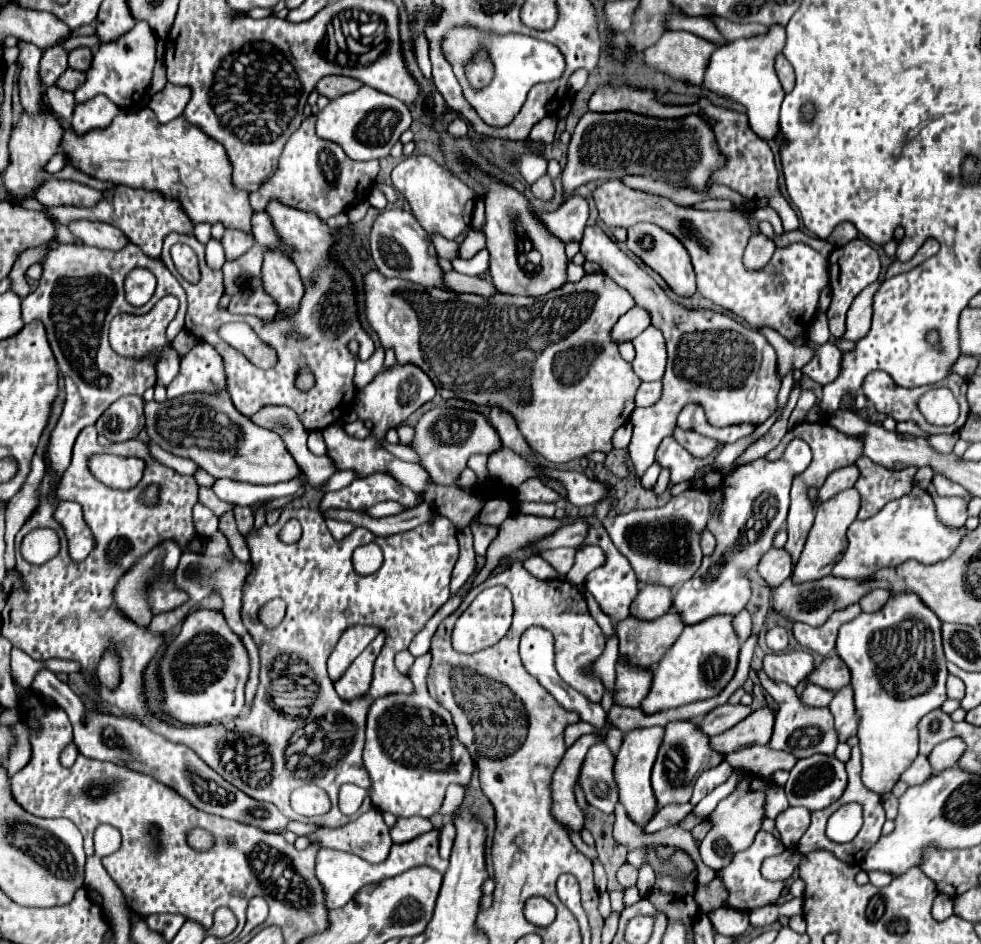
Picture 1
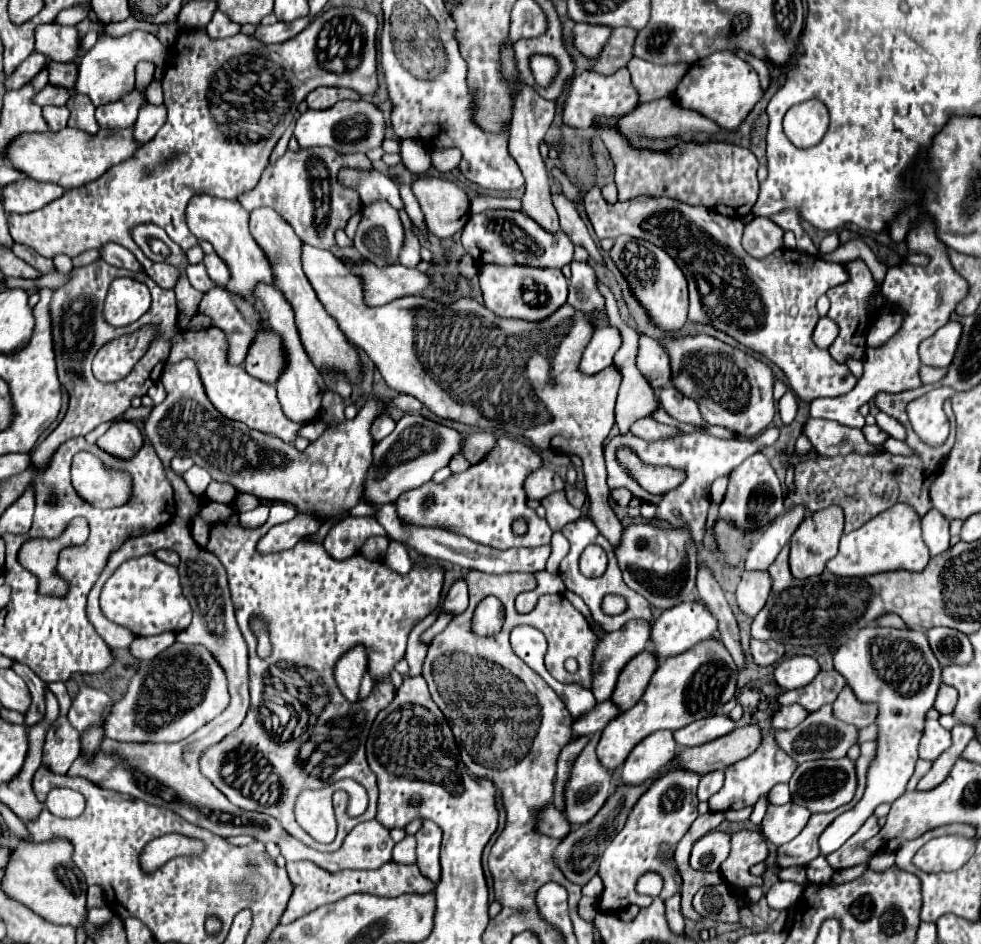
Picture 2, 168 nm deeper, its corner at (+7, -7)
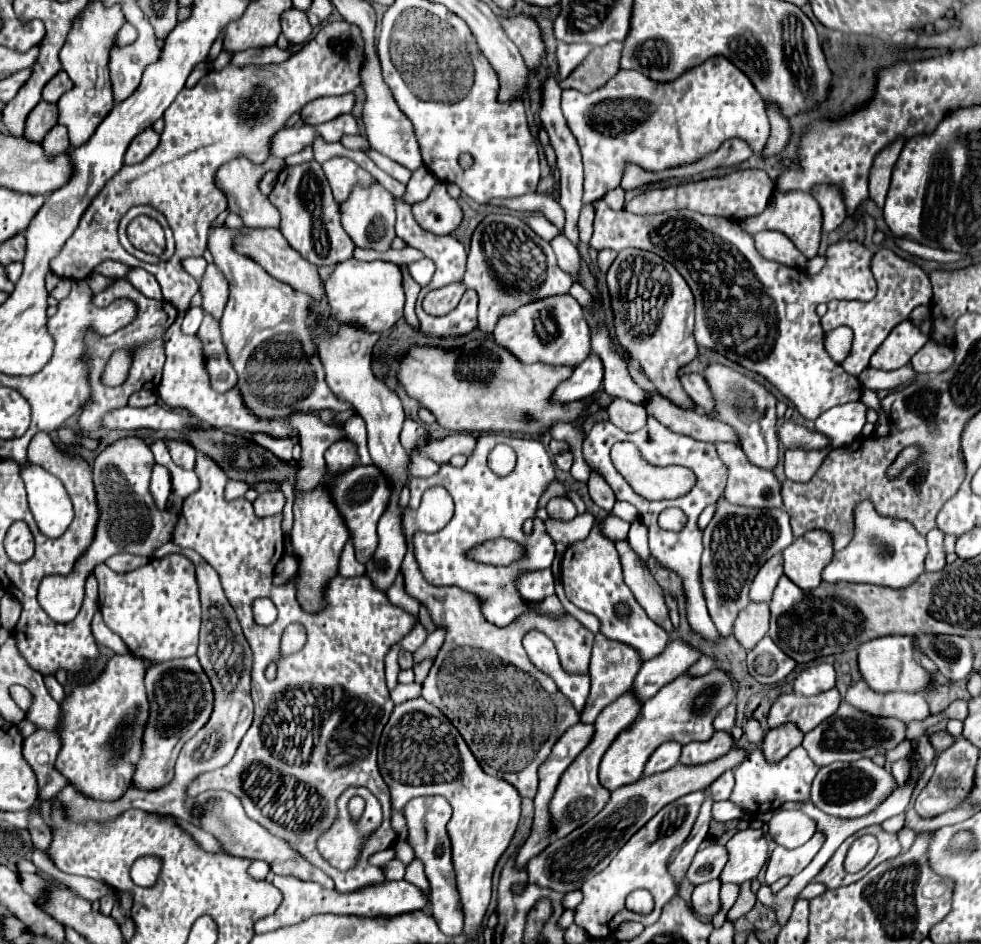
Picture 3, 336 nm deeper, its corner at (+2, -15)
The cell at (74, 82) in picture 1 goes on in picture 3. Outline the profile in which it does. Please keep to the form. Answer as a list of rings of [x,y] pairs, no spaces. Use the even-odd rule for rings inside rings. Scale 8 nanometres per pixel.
[[[40,101],[26,119],[24,139],[30,139],[32,143],[42,143],[46,131],[50,131],[56,125],[56,119],[58,119],[58,107]]]

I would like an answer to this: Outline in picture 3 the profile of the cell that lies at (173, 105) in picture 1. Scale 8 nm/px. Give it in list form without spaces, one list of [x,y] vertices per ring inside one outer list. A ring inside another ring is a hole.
[[[154,129],[142,131],[142,135],[138,135],[138,139],[134,139],[134,143],[130,143],[130,147],[124,155],[124,165],[142,163],[156,149],[158,141],[160,141],[160,135]]]

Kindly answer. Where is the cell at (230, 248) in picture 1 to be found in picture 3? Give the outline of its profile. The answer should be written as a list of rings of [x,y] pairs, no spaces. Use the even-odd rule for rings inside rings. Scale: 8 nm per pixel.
[[[214,265],[206,267],[206,273],[200,281],[200,293],[204,313],[212,315],[214,319],[220,319],[228,301],[228,283],[226,279],[222,279],[222,275],[216,271]]]

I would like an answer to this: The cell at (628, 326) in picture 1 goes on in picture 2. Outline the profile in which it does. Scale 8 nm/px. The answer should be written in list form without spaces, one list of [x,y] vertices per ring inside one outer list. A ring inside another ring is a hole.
[[[609,325],[609,327],[597,329],[583,353],[583,359],[579,365],[581,371],[585,371],[587,375],[593,375],[609,367],[619,347],[621,347],[621,331],[617,327]]]

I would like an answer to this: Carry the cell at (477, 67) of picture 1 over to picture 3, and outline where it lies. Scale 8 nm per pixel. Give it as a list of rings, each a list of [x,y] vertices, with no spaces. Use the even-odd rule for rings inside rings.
[[[518,15],[512,19],[502,19],[502,27],[522,51],[528,69],[536,69],[540,65],[540,59],[544,57],[544,41],[540,37],[538,23],[532,17]]]

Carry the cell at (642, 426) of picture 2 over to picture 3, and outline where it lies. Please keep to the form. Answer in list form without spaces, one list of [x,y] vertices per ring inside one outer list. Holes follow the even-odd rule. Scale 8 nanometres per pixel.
[[[614,399],[606,407],[606,413],[608,413],[610,421],[624,431],[638,431],[646,423],[646,409],[642,405],[630,403],[626,399]]]

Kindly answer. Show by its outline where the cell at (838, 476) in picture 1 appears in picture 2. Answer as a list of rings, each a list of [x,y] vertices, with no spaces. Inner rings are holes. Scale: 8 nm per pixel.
[[[797,505],[797,507],[789,507],[781,517],[777,517],[769,525],[769,529],[765,529],[763,535],[755,541],[751,551],[747,553],[745,569],[751,569],[751,571],[769,569],[769,565],[775,561],[777,553],[789,543],[793,531],[801,525],[805,515],[807,515],[805,507]]]

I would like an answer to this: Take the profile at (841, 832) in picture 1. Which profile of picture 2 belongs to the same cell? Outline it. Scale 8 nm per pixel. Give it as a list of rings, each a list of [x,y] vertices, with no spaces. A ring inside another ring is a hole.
[[[863,627],[853,639],[835,651],[833,665],[845,677],[847,685],[853,689],[861,703],[877,703],[877,749],[867,769],[867,787],[861,801],[849,811],[841,813],[821,833],[821,855],[805,867],[809,883],[829,883],[833,869],[825,861],[825,855],[837,851],[865,823],[877,805],[893,803],[899,795],[905,793],[905,785],[915,771],[917,743],[923,733],[925,713],[933,707],[941,685],[941,665],[929,647],[925,631],[911,627]]]

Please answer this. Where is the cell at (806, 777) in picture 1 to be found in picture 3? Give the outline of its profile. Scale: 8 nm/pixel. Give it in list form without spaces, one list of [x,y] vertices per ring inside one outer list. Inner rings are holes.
[[[858,759],[852,763],[832,763],[822,767],[812,783],[810,801],[828,815],[834,817],[862,817],[872,813],[884,799],[894,791],[896,779],[884,767],[876,765],[872,759]]]

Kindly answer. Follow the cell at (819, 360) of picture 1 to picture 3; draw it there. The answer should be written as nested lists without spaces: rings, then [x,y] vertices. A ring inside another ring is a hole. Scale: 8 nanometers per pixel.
[[[602,199],[594,203],[596,209],[596,221],[594,221],[594,235],[590,239],[590,247],[594,251],[602,249],[614,249],[622,251],[624,247],[636,247],[646,249],[668,263],[672,263],[678,273],[686,279],[690,285],[694,297],[696,297],[696,343],[700,347],[712,349],[732,363],[754,371],[762,375],[766,381],[770,381],[804,417],[814,421],[824,413],[826,409],[834,405],[842,405],[848,401],[858,401],[862,393],[862,385],[856,377],[848,375],[842,365],[834,363],[832,357],[824,349],[824,331],[820,327],[820,317],[816,315],[816,305],[828,303],[838,297],[852,297],[860,301],[868,301],[876,295],[876,281],[870,271],[870,263],[874,253],[866,249],[858,241],[836,241],[830,245],[830,251],[826,251],[826,265],[822,271],[814,277],[810,277],[806,271],[796,267],[778,265],[774,261],[764,259],[756,247],[752,237],[740,229],[736,221],[724,219],[724,217],[706,217],[688,209],[682,211],[666,211],[660,215],[632,215],[628,211],[612,211]],[[788,303],[800,303],[802,305],[802,317],[800,323],[790,323],[786,319],[786,305]]]

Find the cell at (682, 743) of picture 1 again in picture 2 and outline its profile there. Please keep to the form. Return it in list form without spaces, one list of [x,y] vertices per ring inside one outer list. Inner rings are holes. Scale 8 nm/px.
[[[671,759],[667,767],[661,771],[661,775],[649,785],[649,791],[645,791],[645,795],[641,795],[641,799],[633,805],[633,811],[629,813],[625,827],[609,843],[599,865],[599,875],[605,885],[599,899],[599,911],[605,911],[605,913],[621,911],[631,903],[639,907],[649,907],[653,897],[635,893],[637,879],[647,871],[657,871],[659,875],[663,875],[665,879],[665,885],[661,891],[663,901],[667,901],[669,897],[681,891],[683,879],[679,871],[669,871],[669,867],[661,867],[661,863],[657,863],[657,847],[661,847],[661,843],[677,845],[681,837],[687,833],[687,829],[691,827],[691,823],[697,819],[695,791],[697,791],[699,779],[701,777],[693,775],[693,771],[681,771],[679,767],[673,767],[673,759]]]

